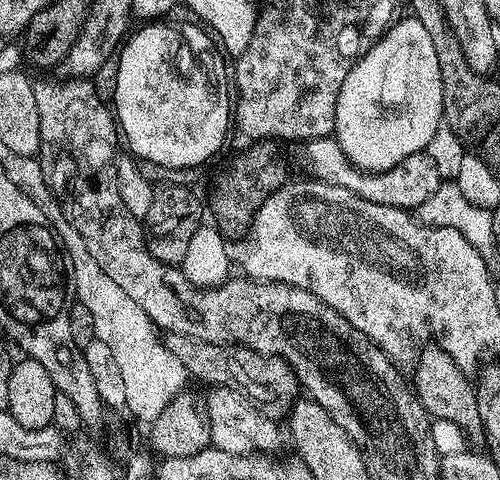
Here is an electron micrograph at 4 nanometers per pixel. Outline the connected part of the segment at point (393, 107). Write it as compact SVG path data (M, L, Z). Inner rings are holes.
M413 18L401 20L395 19L387 28L386 33L371 46L360 59L352 66L348 78L344 78L344 86L340 86L340 98L336 102L336 122L334 123L333 135L336 137L339 146L344 150L349 158L358 168L365 169L366 172L383 172L408 158L417 152L425 152L428 142L432 142L432 134L443 127L442 119L442 75L440 74L440 61L436 59L436 49L432 47L432 37L428 35L428 30L420 26L420 22Z

